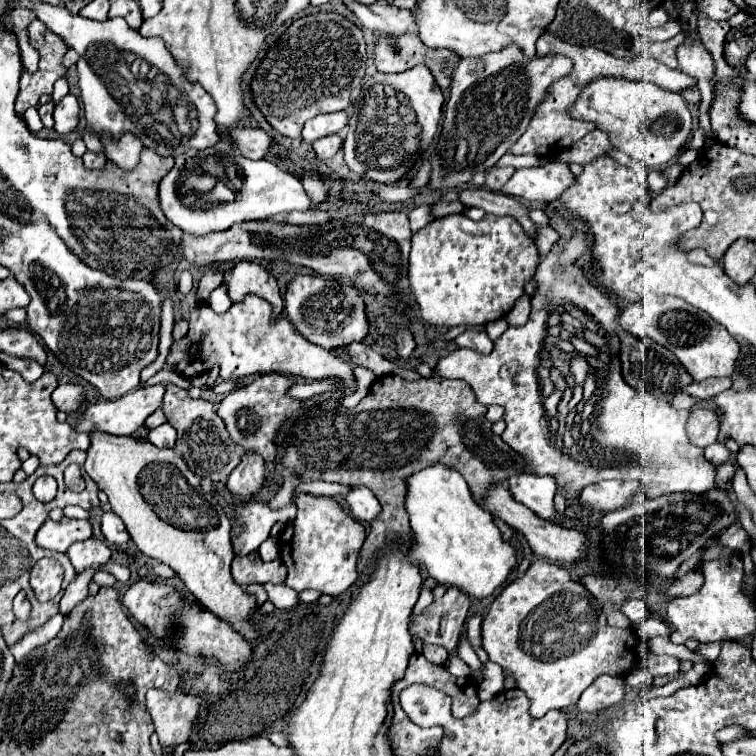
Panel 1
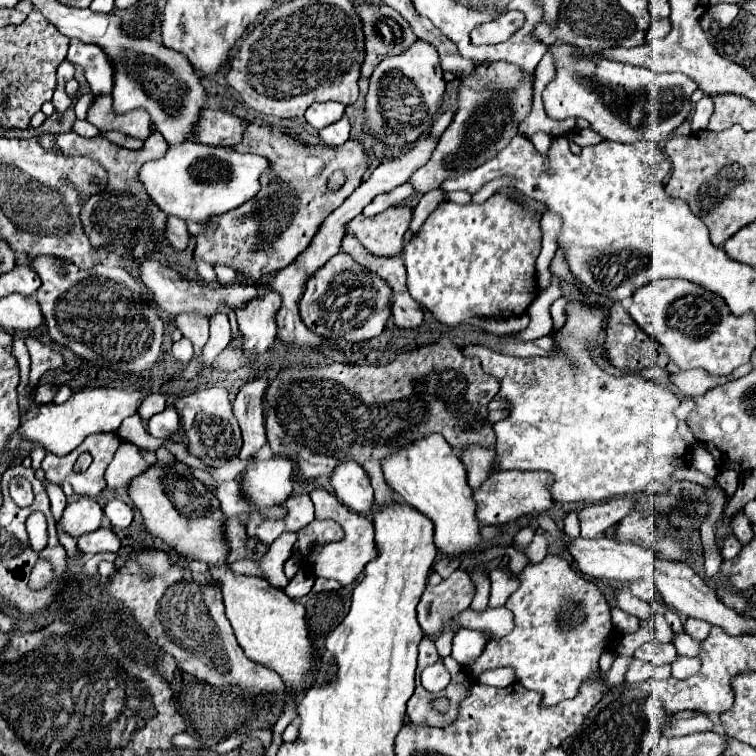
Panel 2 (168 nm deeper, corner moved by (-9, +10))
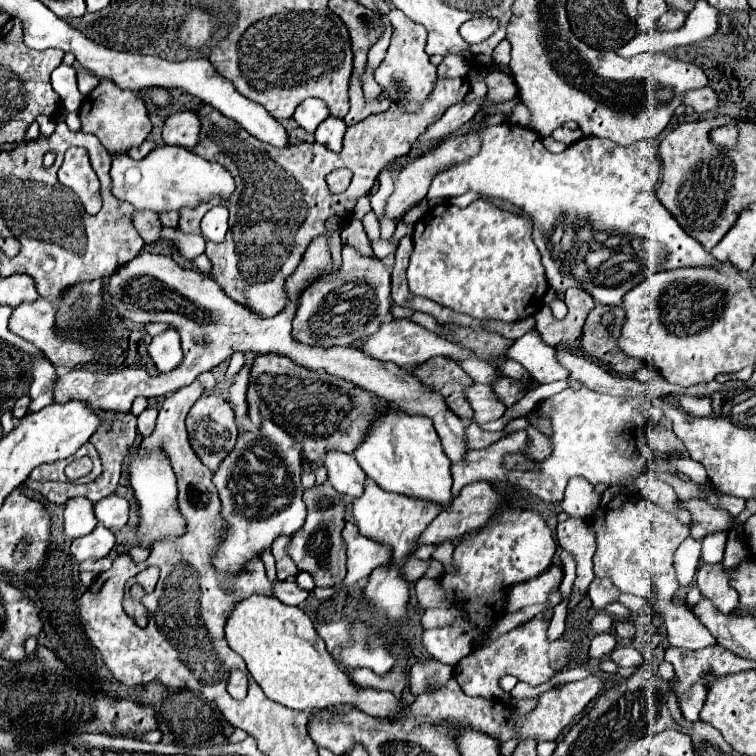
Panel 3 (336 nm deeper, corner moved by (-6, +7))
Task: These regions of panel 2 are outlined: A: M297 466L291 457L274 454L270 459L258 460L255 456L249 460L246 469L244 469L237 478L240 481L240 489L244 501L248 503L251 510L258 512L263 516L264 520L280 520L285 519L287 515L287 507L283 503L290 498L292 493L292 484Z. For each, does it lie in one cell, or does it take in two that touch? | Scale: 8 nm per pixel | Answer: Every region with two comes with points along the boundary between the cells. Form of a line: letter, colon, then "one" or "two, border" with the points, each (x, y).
A: one

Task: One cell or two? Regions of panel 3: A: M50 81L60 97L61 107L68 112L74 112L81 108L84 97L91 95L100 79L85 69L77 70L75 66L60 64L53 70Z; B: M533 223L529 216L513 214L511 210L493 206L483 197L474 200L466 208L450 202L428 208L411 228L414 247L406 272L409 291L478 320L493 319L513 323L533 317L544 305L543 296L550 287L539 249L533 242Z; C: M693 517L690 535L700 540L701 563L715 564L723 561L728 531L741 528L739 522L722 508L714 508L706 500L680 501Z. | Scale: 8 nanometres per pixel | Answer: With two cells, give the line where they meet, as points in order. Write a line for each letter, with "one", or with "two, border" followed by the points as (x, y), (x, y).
A: two, border (77, 70), (77, 89), (83, 97)
B: one
C: two, border (727, 531), (707, 533), (701, 540)

